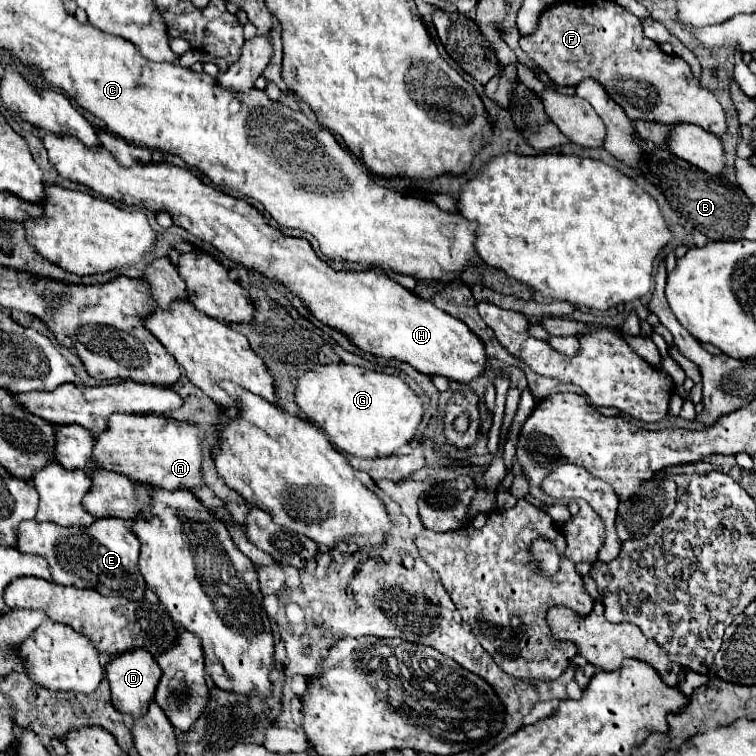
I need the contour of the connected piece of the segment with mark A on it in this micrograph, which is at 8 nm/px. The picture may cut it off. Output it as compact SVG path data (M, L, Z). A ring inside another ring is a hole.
M116 415L108 419L108 429L96 437L96 461L100 461L100 467L106 471L126 473L134 481L152 487L194 491L204 485L202 439L204 433L196 423L176 421L164 415Z

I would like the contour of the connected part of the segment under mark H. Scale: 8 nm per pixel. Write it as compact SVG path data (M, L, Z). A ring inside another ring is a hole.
M42 129L40 133L50 163L64 179L84 183L98 195L126 205L146 207L154 213L170 213L174 225L180 225L202 241L214 245L232 261L282 281L288 291L302 299L318 321L346 333L362 351L386 359L400 359L426 375L444 375L450 381L466 385L480 377L488 367L484 341L472 333L464 321L458 321L438 309L432 301L404 289L386 277L382 269L334 271L314 253L306 239L284 235L280 229L268 225L266 217L244 199L236 199L204 185L188 169L170 163L122 167L102 145L98 149L88 147L70 133L64 137Z

